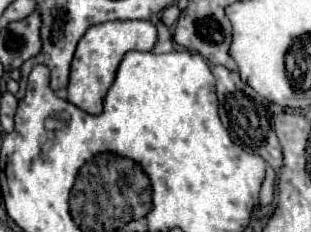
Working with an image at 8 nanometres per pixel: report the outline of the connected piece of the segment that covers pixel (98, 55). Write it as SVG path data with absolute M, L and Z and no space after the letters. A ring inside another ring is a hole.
M126 20L126 22L104 22L86 30L82 40L78 42L68 80L68 96L66 100L78 106L88 114L100 114L104 96L114 82L118 64L122 56L130 50L152 50L156 44L156 28L148 20Z

